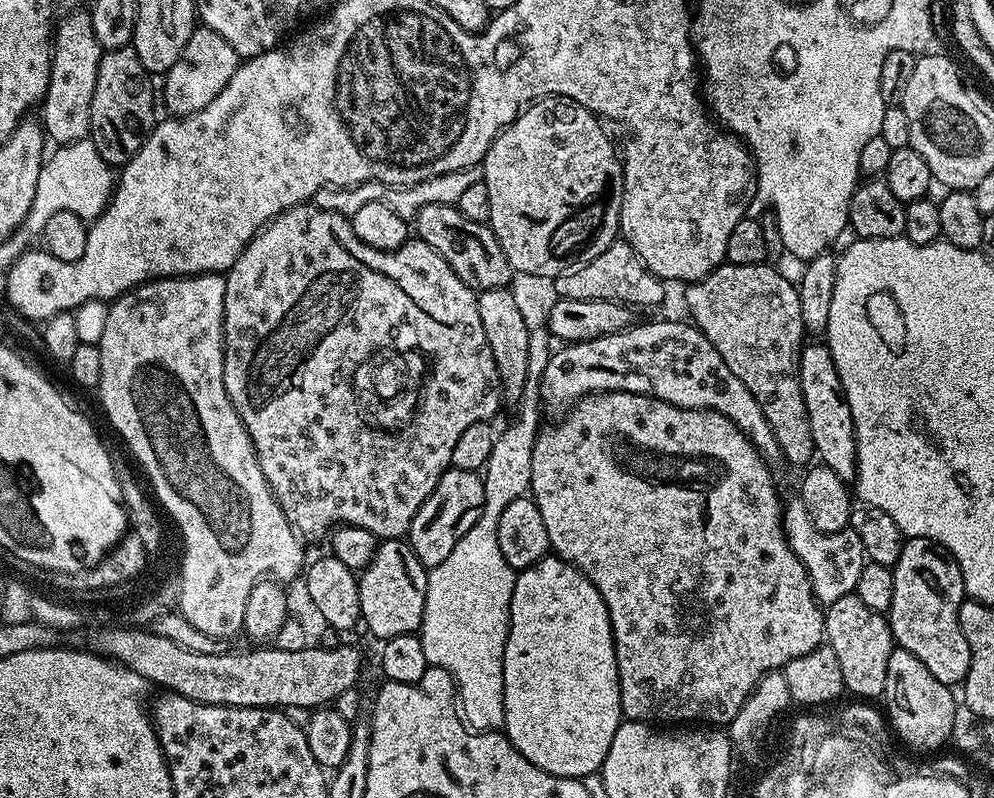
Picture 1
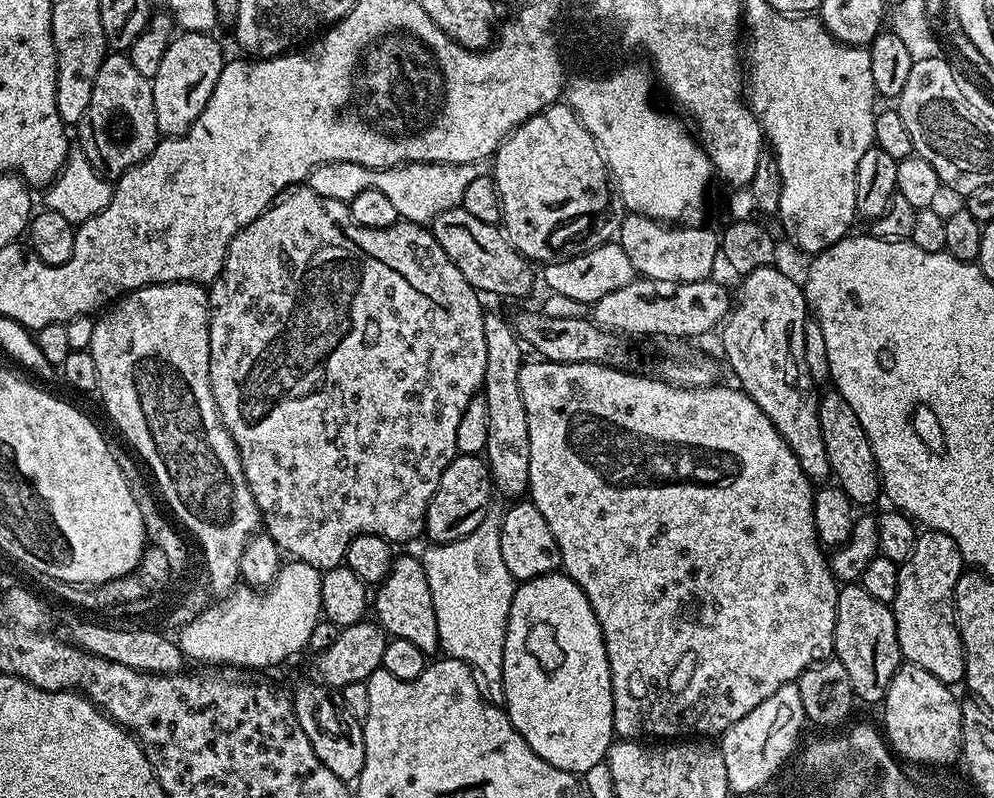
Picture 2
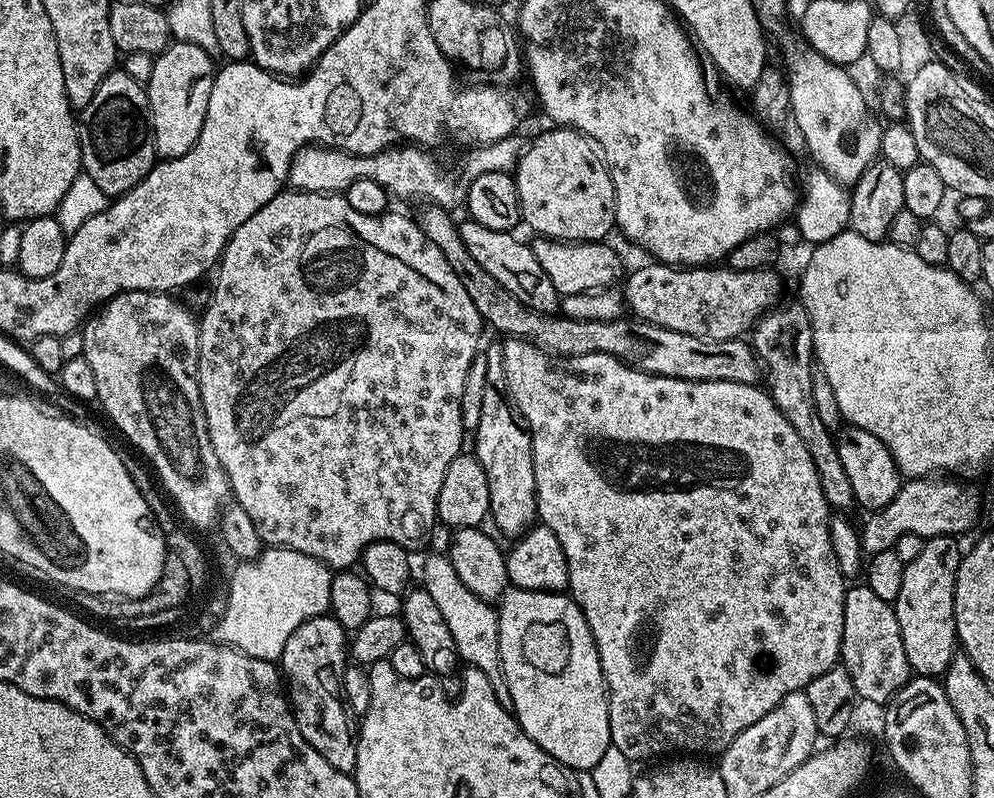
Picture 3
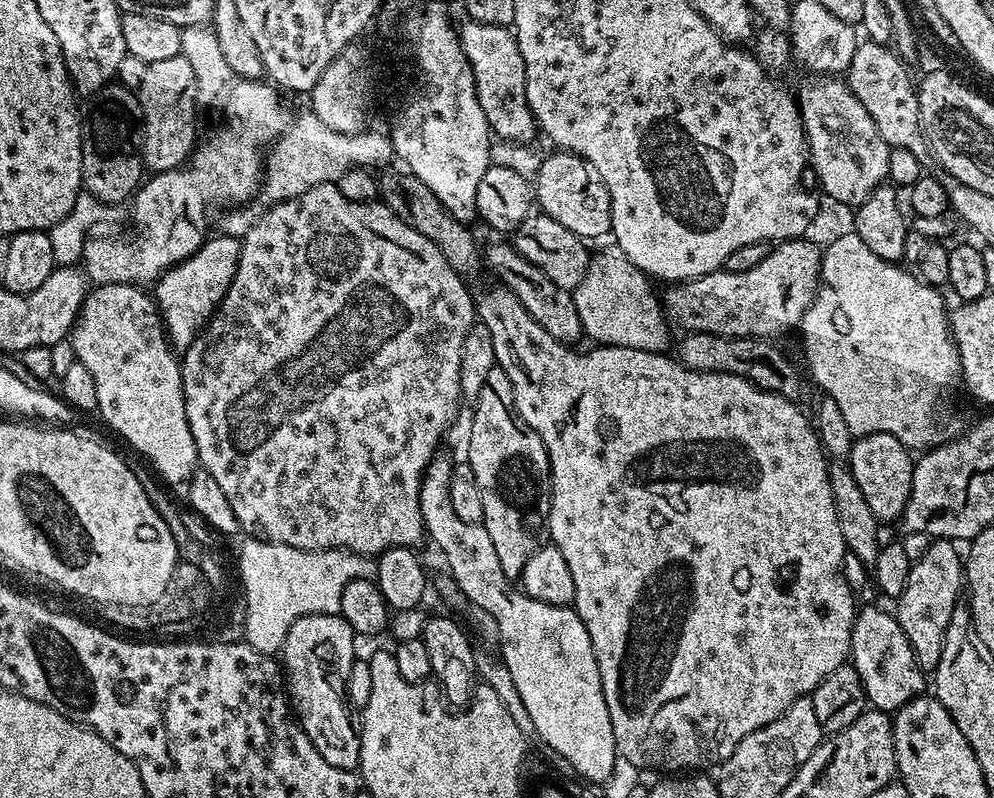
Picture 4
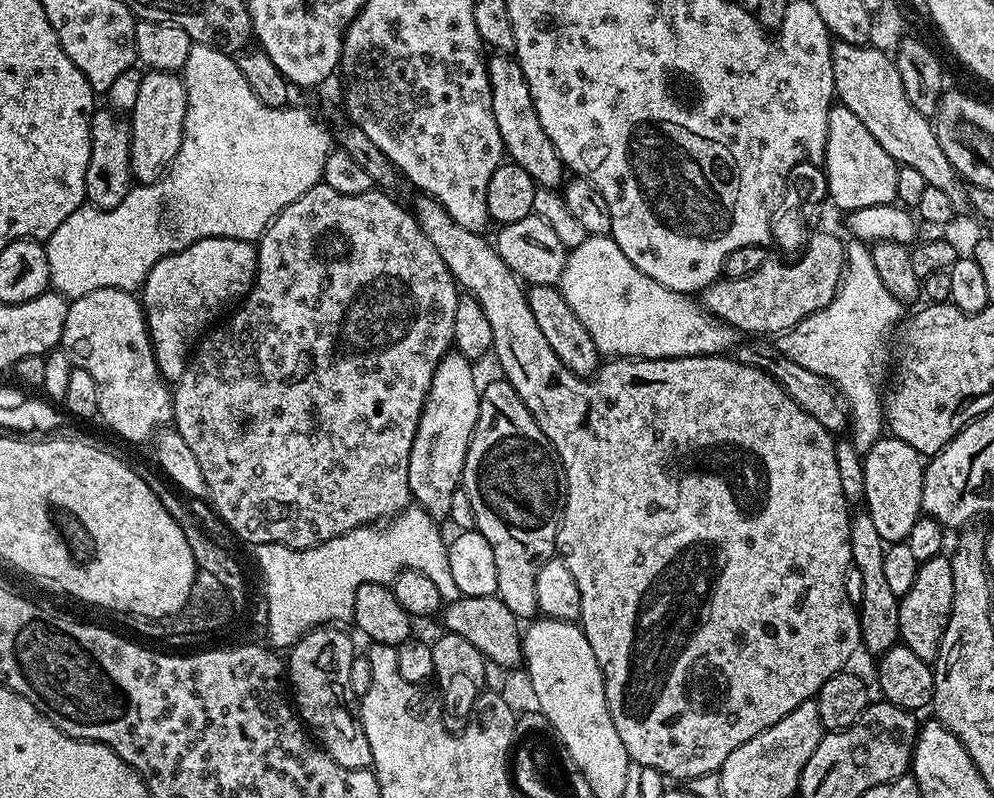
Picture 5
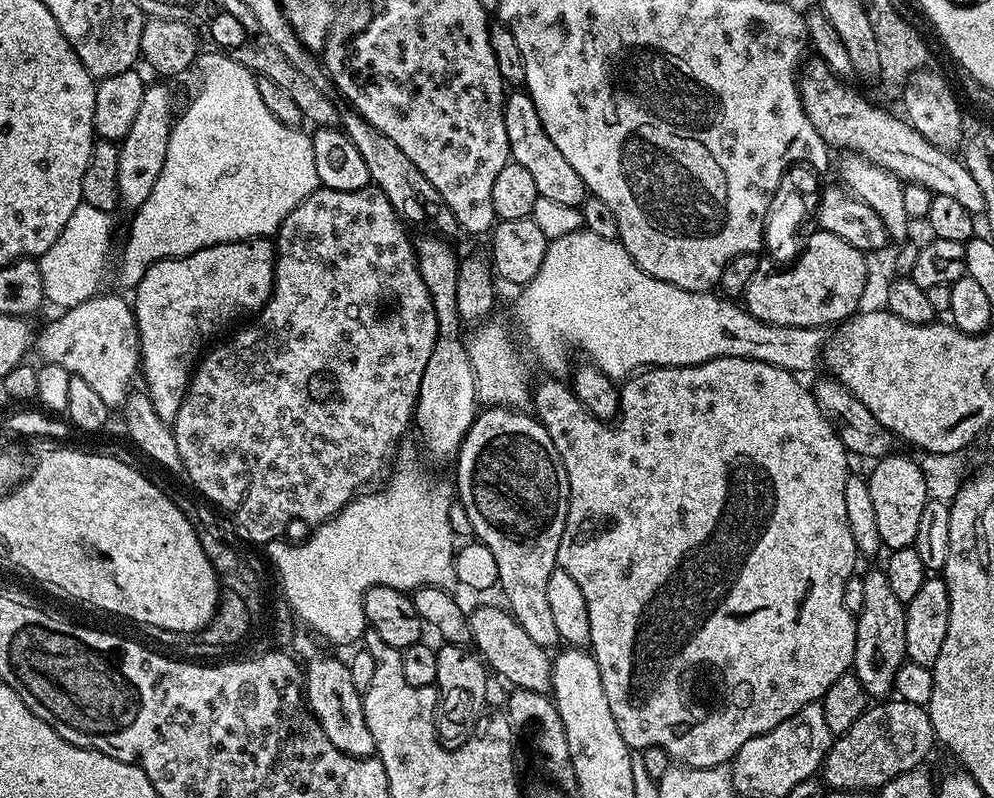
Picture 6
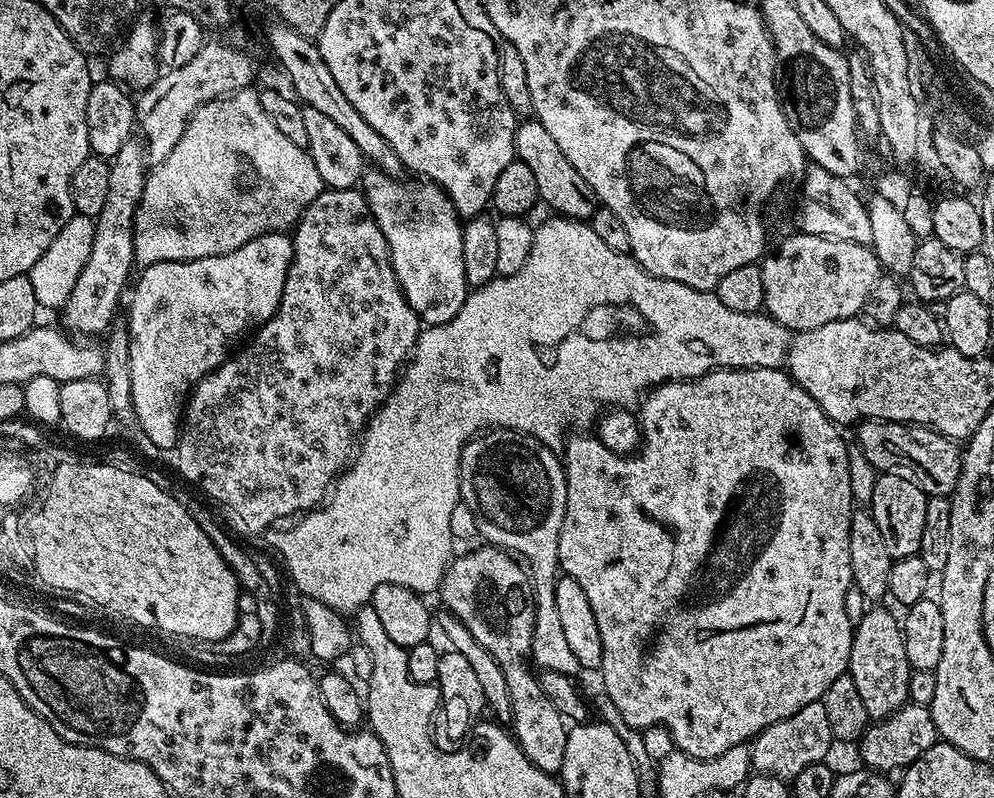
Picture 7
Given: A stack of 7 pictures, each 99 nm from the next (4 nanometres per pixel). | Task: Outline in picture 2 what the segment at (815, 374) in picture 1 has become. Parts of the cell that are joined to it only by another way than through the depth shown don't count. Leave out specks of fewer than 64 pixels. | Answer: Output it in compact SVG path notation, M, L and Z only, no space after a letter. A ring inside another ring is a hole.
M829 390L820 396L818 426L822 426L822 442L826 442L826 454L830 458L835 483L851 498L853 505L872 504L881 499L880 472L876 468L874 450L870 450L862 422L858 422L854 410L850 410L840 392Z

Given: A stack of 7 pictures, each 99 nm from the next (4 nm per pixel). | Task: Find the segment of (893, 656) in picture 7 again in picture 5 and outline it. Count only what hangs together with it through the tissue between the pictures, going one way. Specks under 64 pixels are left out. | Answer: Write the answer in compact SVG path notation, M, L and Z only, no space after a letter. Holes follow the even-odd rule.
M866 510L851 513L850 522L850 554L852 555L851 567L862 574L862 602L858 605L860 617L860 642L863 651L883 654L890 651L900 639L900 627L898 626L898 610L900 609L900 597L890 591L886 583L882 558L886 541L882 534L874 526L874 518Z

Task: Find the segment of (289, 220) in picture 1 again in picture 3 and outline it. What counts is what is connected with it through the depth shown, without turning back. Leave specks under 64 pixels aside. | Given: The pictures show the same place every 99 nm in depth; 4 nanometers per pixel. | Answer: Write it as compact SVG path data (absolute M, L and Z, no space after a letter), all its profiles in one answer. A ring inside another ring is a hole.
M285 190L279 192L274 198L270 198L270 202L266 202L266 206L262 206L262 210L258 210L258 214L250 214L250 218L246 218L246 222L242 222L242 226L238 226L238 230L234 230L234 234L228 240L228 245L224 248L224 255L218 261L219 272L220 281L212 288L208 309L205 310L204 317L201 315L198 320L200 353L198 354L198 374L196 377L202 398L200 408L206 414L206 426L210 430L210 442L214 442L214 454L218 454L218 462L222 462L228 475L231 495L234 497L235 503L240 504L242 510L246 510L246 514L250 514L250 522L254 522L254 530L258 530L261 541L273 548L289 548L318 558L333 570L351 569L355 565L352 563L355 560L357 563L363 557L364 549L369 548L379 540L389 540L409 550L422 547L427 542L432 527L437 527L438 524L436 507L438 506L438 494L442 490L442 478L446 478L446 466L450 466L450 462L454 462L454 458L461 455L463 448L460 447L463 446L464 439L466 439L466 433L462 426L462 386L466 386L466 374L470 374L470 366L481 351L480 335L486 332L484 320L478 314L478 306L474 306L474 302L470 302L470 294L466 294L462 282L458 282L458 274L454 274L454 270L450 270L450 262L446 262L442 250L438 250L438 246L434 246L434 242L430 242L430 238L426 238L426 234L420 229L419 223L413 217L411 220L410 217L403 216L402 213L395 212L395 210L386 211L380 216L358 214L358 210L354 210L354 206L350 206L350 202L346 202L343 194Z

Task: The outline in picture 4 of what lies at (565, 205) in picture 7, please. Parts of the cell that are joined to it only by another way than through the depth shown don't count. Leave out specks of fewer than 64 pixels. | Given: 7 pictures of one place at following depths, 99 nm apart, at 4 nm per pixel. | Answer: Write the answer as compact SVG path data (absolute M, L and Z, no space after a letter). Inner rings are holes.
M465 19L459 25L460 45L472 67L474 82L478 90L478 100L482 102L482 114L486 114L486 122L497 141L510 144L530 144L538 136L538 125L526 98L526 66L522 62L522 54L518 50L515 35L505 25L483 24L477 20Z

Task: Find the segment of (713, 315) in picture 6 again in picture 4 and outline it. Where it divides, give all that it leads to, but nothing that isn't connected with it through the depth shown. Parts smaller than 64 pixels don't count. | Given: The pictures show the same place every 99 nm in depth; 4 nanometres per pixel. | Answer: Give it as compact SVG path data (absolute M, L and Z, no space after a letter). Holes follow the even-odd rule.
M855 232L843 235L836 242L830 242L823 249L820 257L820 288L816 291L814 302L806 310L806 314L800 319L798 333L800 332L800 344L804 347L804 360L808 363L808 372L812 375L812 380L818 387L824 391L827 399L838 402L842 414L846 417L846 423L850 425L853 437L865 436L881 432L882 434L894 434L898 442L902 442L910 450L931 450L937 444L942 444L946 440L953 439L952 432L952 387L961 383L960 378L960 359L956 344L952 340L952 330L948 327L949 313L944 312L944 300L941 289L932 287L931 284L925 284L919 275L907 272L900 268L899 263L883 260L874 254L858 238ZM609 246L605 252L600 252L591 257L588 262L582 282L572 292L574 302L578 306L578 318L582 318L584 336L592 339L600 346L611 346L614 348L633 348L634 350L646 350L647 352L663 353L668 344L668 328L666 313L662 307L659 295L652 293L653 281L644 275L622 249Z

